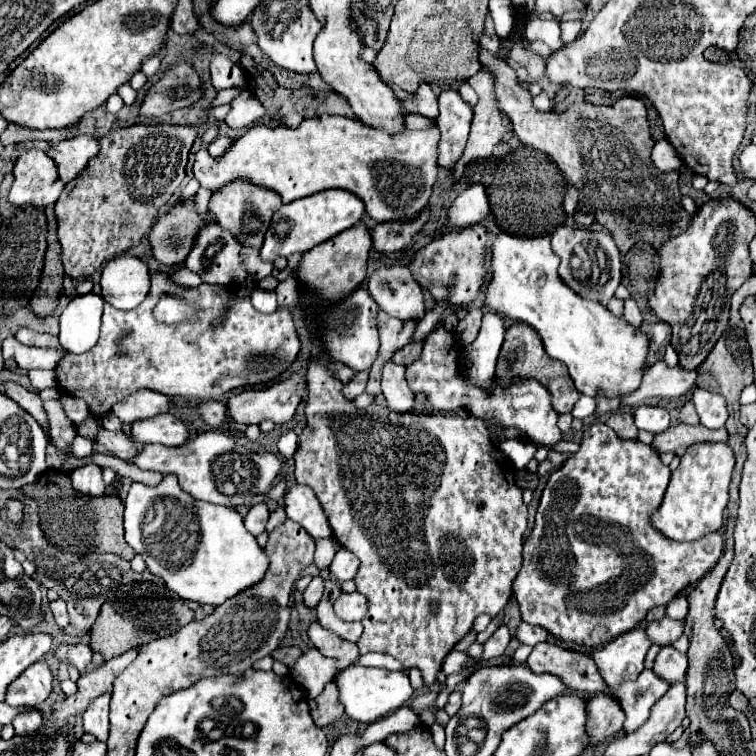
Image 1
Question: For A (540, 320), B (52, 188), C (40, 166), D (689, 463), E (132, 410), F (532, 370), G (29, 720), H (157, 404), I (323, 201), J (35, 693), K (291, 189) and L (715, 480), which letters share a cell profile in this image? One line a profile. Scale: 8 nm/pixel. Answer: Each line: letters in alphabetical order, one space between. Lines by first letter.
A
B C
D L
E H
F
G
I
J
K

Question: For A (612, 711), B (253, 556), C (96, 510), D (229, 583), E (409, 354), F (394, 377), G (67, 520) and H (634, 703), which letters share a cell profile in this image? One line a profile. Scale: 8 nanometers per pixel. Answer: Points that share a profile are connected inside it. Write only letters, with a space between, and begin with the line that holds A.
A
B D
C G
E
F
H

